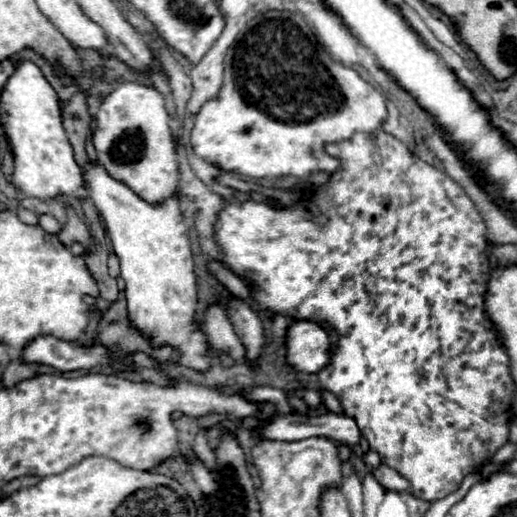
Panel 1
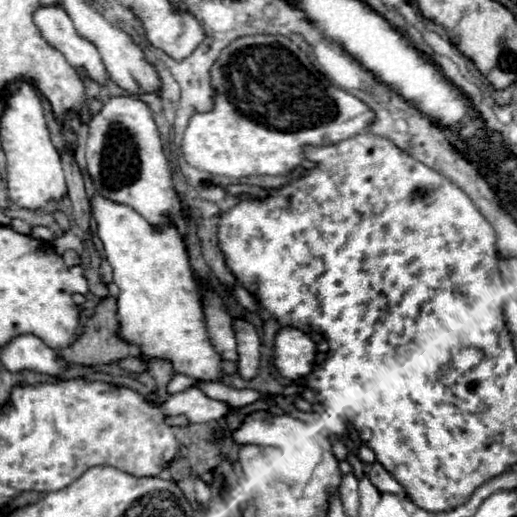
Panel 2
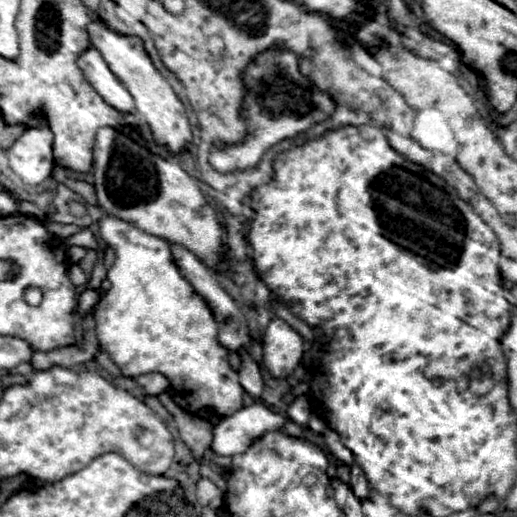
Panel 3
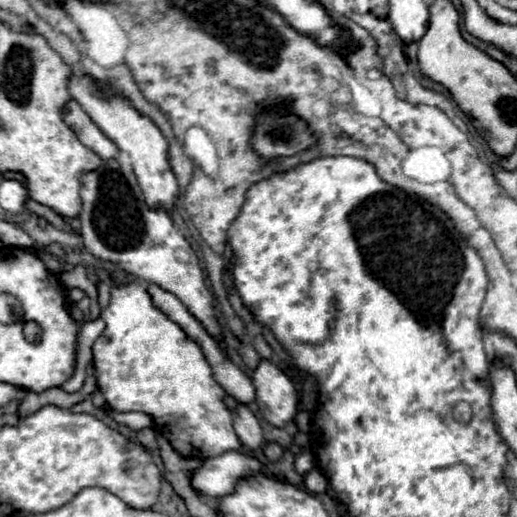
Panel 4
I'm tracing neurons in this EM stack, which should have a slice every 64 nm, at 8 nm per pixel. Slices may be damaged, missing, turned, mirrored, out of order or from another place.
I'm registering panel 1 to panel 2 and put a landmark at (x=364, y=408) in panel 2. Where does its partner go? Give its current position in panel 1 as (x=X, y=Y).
(x=364, y=409)

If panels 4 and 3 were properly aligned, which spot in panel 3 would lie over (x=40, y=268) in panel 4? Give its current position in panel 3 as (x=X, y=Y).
(x=44, y=232)

